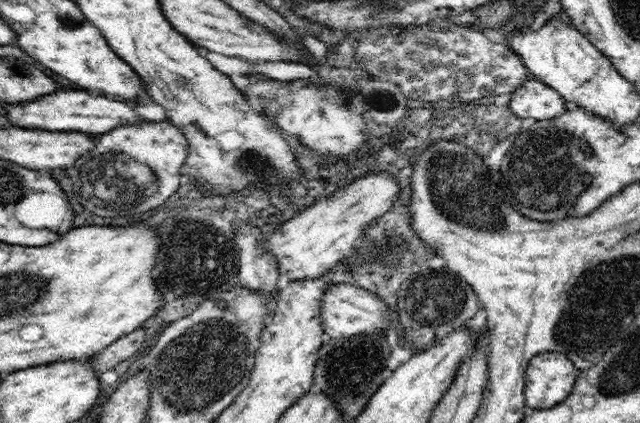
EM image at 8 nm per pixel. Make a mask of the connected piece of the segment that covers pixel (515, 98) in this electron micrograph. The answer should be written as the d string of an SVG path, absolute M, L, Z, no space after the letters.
M530 76L517 91L511 93L509 102L508 108L517 117L533 117L539 121L559 117L566 109L566 101L559 92Z

